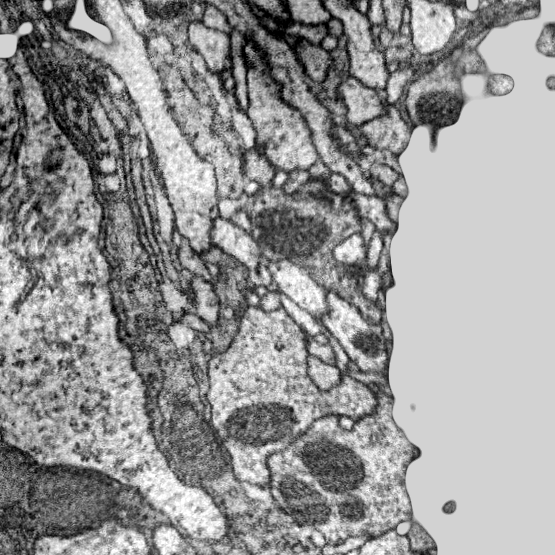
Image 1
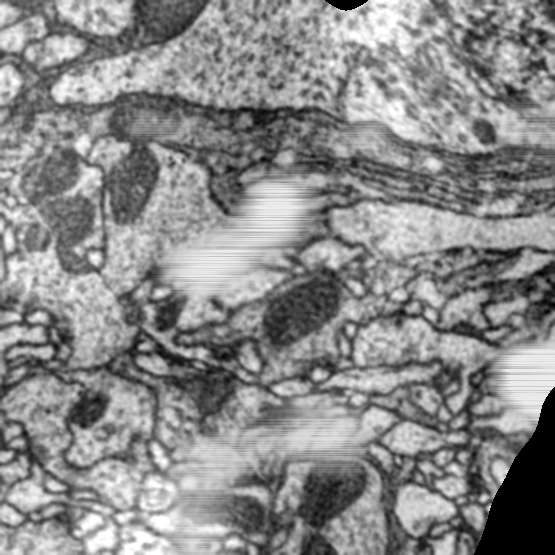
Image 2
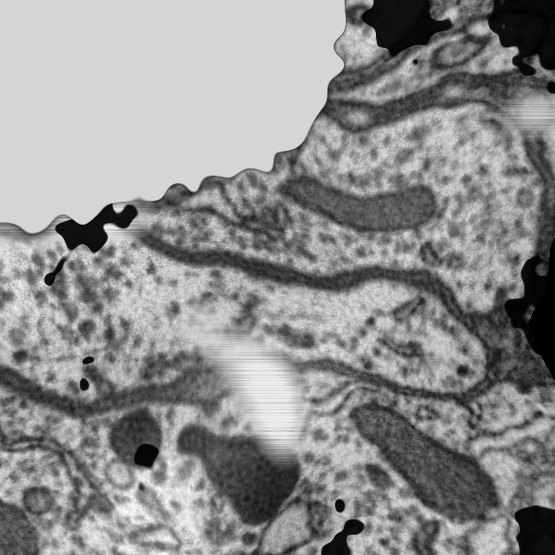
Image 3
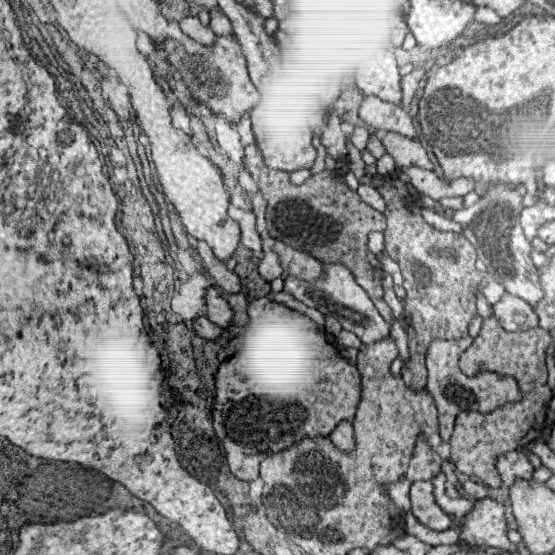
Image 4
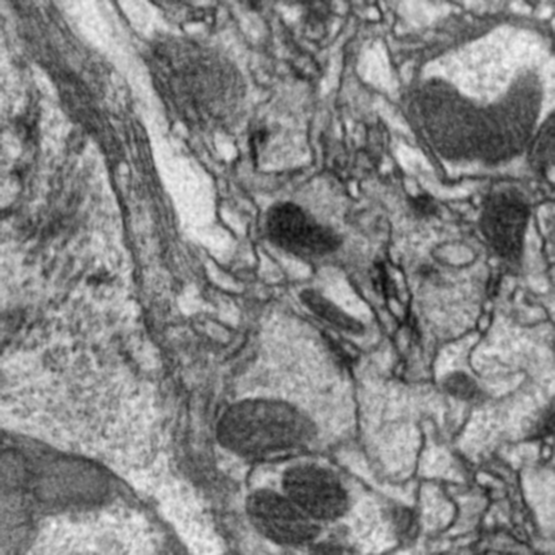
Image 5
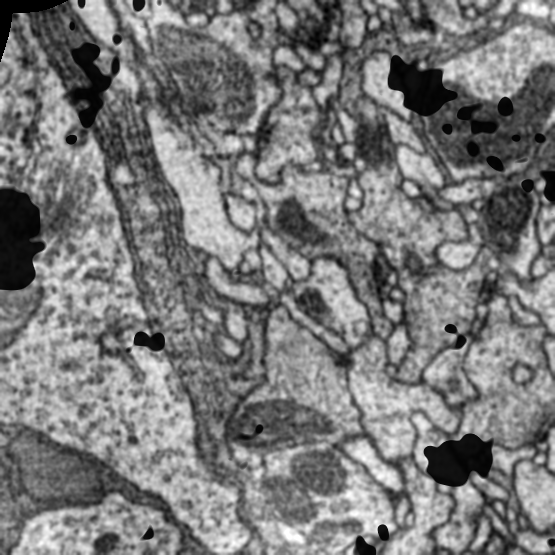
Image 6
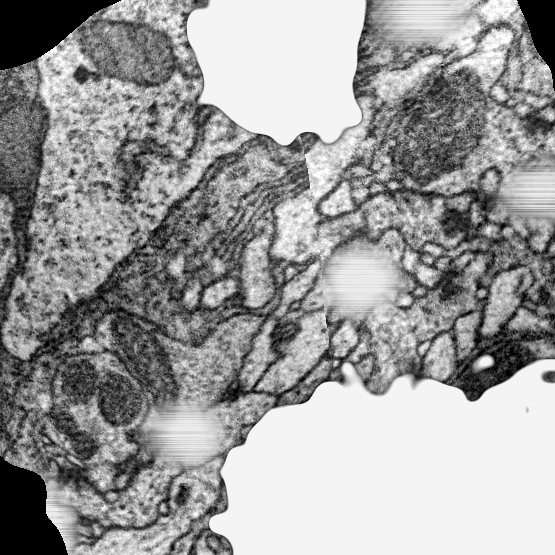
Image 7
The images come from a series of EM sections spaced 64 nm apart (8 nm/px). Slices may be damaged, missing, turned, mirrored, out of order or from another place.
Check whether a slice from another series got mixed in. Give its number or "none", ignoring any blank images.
3

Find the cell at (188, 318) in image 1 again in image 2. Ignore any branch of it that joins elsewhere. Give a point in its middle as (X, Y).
(255, 173)

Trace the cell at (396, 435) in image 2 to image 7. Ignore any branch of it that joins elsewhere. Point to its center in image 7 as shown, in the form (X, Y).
(507, 290)

